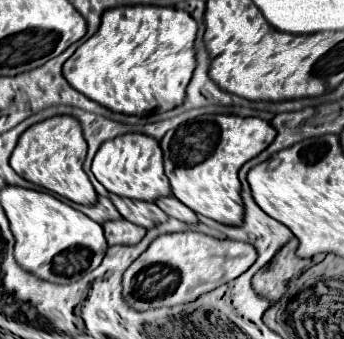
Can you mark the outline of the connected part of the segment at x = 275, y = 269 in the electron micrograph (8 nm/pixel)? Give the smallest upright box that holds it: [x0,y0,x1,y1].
[253,238,325,302]

